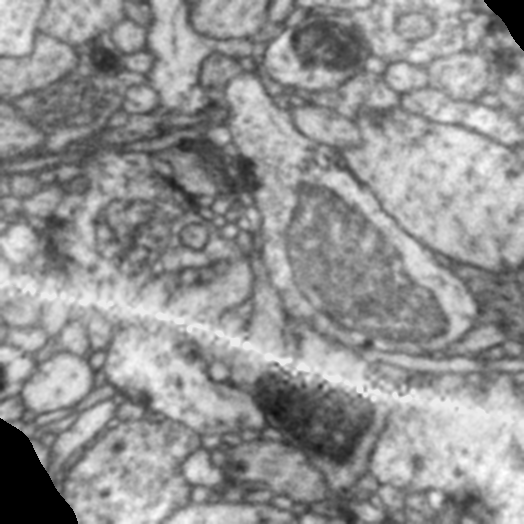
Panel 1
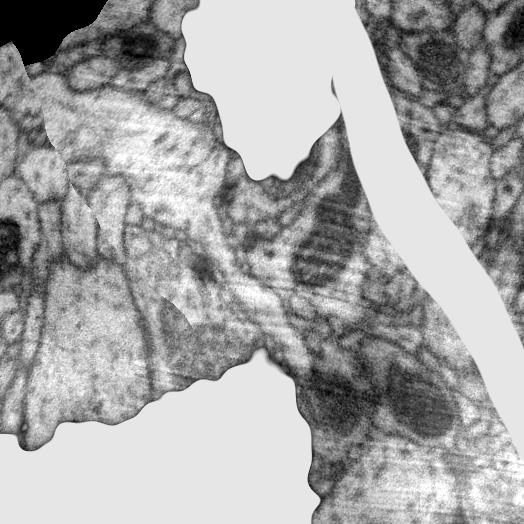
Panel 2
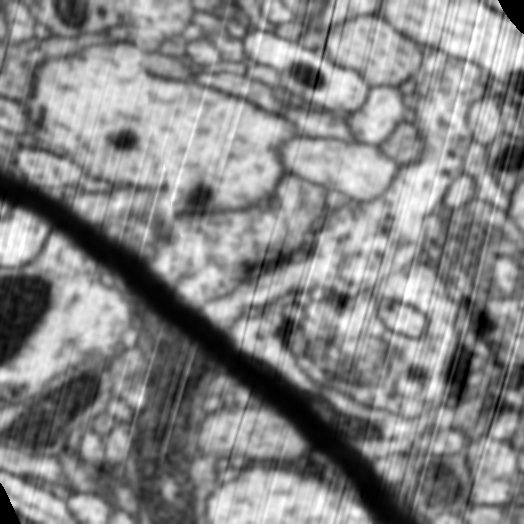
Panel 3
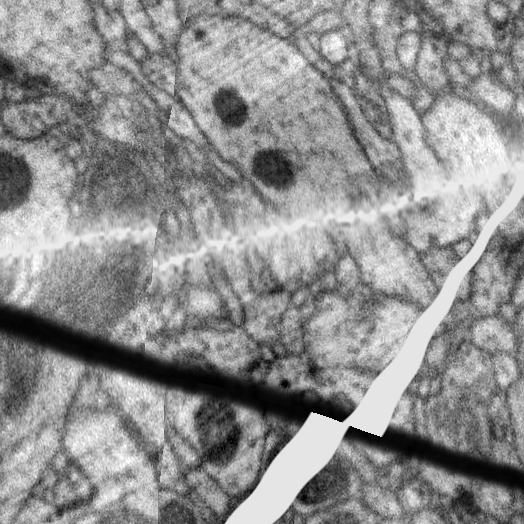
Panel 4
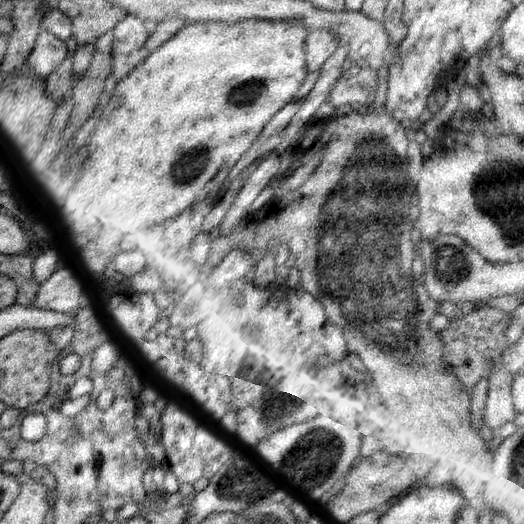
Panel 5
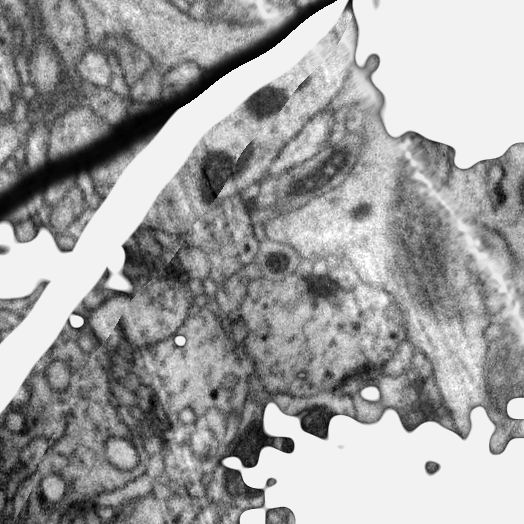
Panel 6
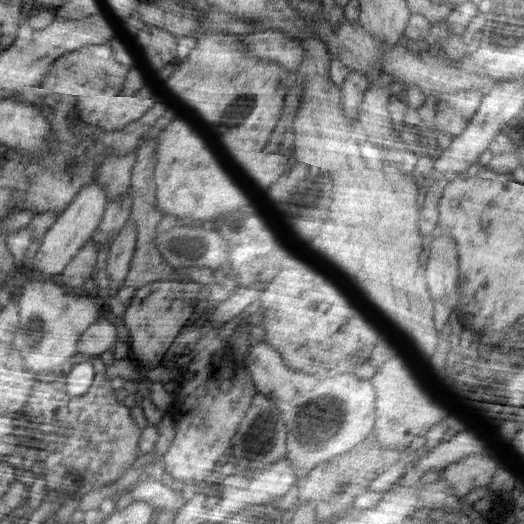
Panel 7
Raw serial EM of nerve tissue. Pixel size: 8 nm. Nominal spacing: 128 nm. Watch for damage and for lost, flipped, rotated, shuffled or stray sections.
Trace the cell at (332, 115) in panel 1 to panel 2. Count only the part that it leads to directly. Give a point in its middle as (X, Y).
(109, 201)

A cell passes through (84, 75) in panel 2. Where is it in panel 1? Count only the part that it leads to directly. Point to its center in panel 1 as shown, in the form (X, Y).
(129, 37)

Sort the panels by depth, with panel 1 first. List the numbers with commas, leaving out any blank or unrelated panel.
1, 2, 3, 4, 5, 6, 7

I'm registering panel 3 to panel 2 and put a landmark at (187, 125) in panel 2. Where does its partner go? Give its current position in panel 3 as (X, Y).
(415, 233)

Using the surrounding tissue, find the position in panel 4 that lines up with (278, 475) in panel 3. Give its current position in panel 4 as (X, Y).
(118, 430)

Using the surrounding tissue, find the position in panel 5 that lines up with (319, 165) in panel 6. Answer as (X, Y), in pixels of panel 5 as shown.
(273, 166)

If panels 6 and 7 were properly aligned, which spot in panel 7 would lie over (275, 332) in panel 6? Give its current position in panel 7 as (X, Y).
(307, 318)

